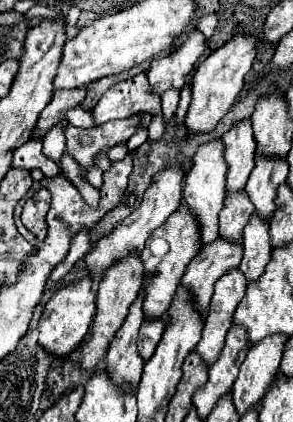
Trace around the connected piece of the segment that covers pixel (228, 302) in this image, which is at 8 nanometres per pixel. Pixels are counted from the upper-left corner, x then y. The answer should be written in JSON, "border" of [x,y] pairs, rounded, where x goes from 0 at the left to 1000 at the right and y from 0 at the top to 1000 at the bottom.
{"border":[[[819,637],[771,647],[771,656],[744,661],[730,675],[730,699],[717,713],[689,803],[669,818],[669,836],[710,870],[744,855],[751,832],[765,827],[765,803],[785,780],[785,751],[812,727],[812,713],[826,713],[840,675],[846,666]]]}

